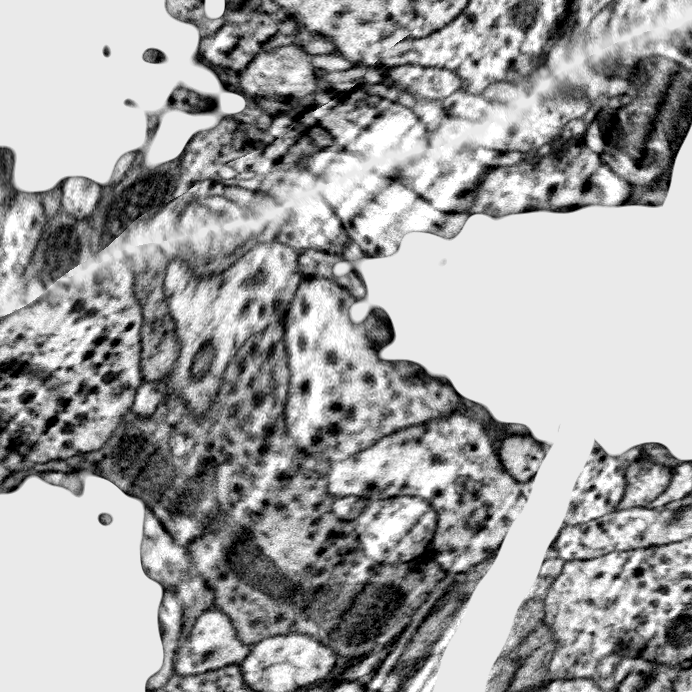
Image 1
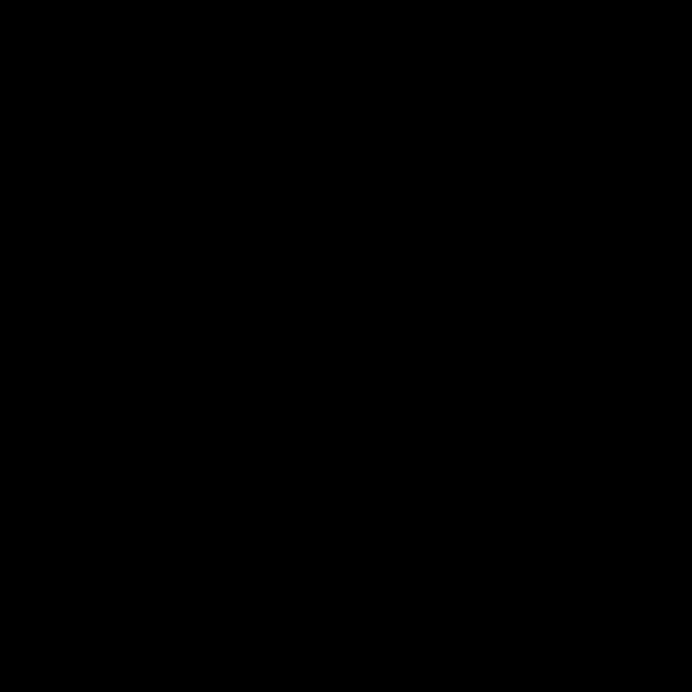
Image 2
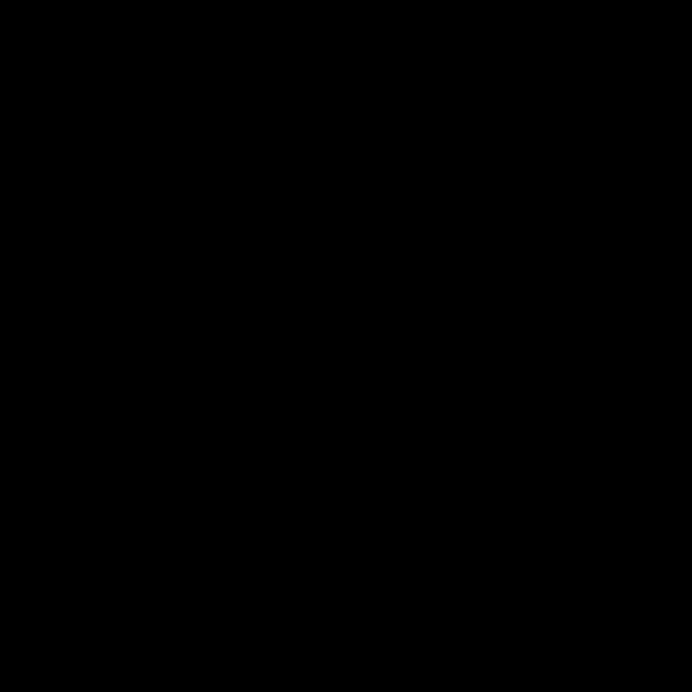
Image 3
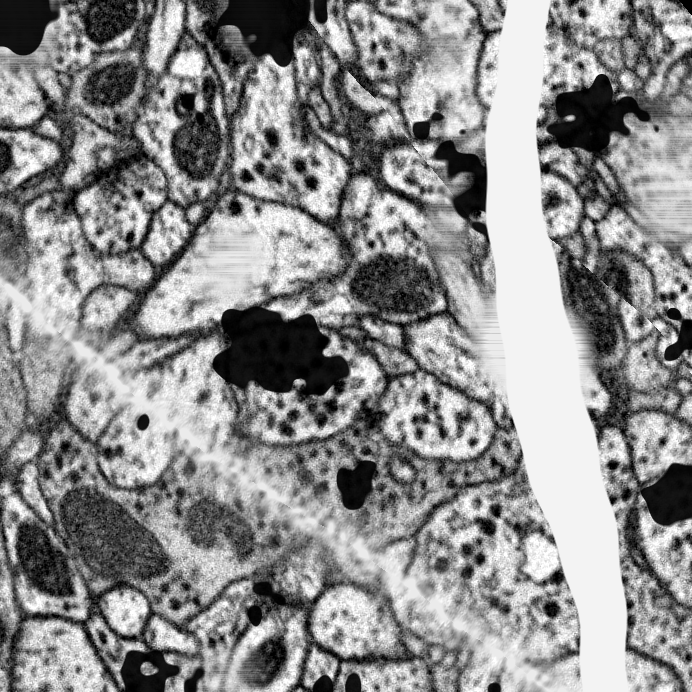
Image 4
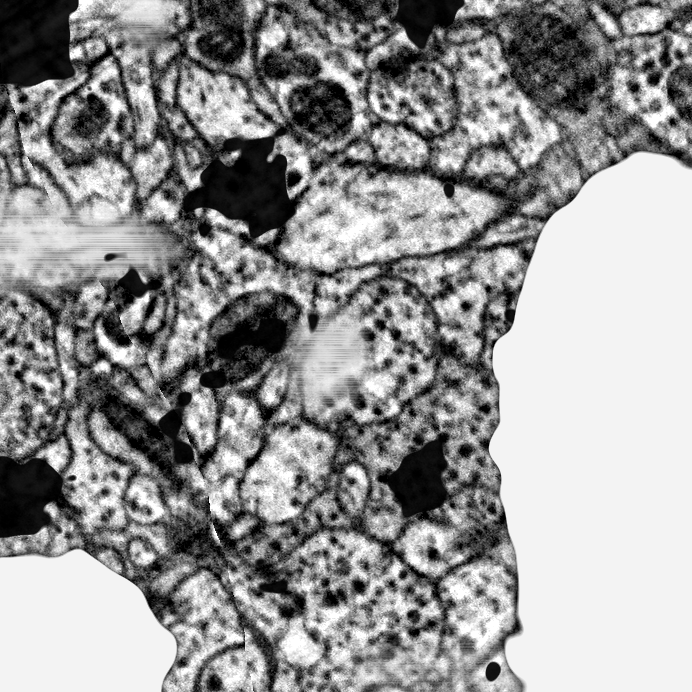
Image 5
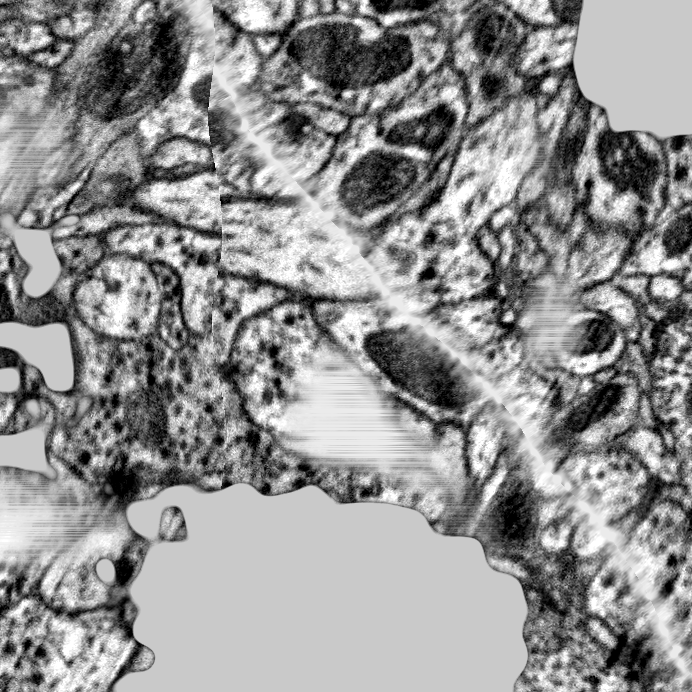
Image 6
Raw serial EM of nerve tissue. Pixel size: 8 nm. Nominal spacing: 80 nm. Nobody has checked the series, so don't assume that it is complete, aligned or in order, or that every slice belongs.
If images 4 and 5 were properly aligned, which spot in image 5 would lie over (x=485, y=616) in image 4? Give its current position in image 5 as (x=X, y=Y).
(x=375, y=651)

